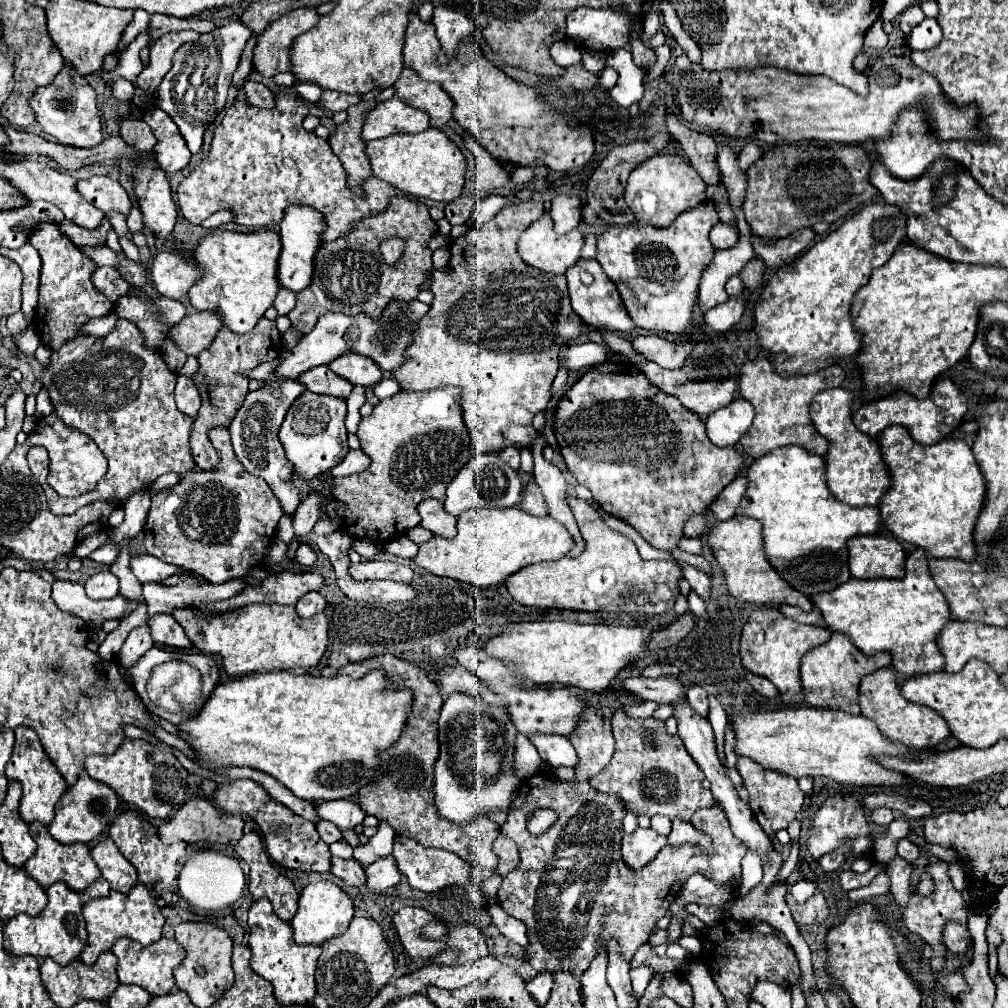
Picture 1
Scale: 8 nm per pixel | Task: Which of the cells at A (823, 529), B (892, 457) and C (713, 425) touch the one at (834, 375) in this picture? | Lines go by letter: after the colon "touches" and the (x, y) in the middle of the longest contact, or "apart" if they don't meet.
A: touches (789, 445)
B: apart
C: touches (753, 417)

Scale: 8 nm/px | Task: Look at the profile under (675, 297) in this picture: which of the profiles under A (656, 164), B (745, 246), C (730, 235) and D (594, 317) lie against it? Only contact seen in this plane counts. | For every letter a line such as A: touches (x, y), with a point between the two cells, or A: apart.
A: touches (673, 221)
B: touches (701, 277)
C: touches (708, 236)
D: touches (617, 290)

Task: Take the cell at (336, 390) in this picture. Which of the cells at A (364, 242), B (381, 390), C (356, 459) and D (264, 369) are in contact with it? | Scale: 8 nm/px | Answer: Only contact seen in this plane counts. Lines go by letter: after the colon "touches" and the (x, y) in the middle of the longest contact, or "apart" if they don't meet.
A: apart
B: apart
C: apart
D: apart

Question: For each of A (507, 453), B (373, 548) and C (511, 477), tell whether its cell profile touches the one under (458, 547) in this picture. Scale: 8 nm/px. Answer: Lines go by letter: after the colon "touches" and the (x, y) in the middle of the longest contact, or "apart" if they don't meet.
A: apart
B: apart
C: touches (486, 508)

